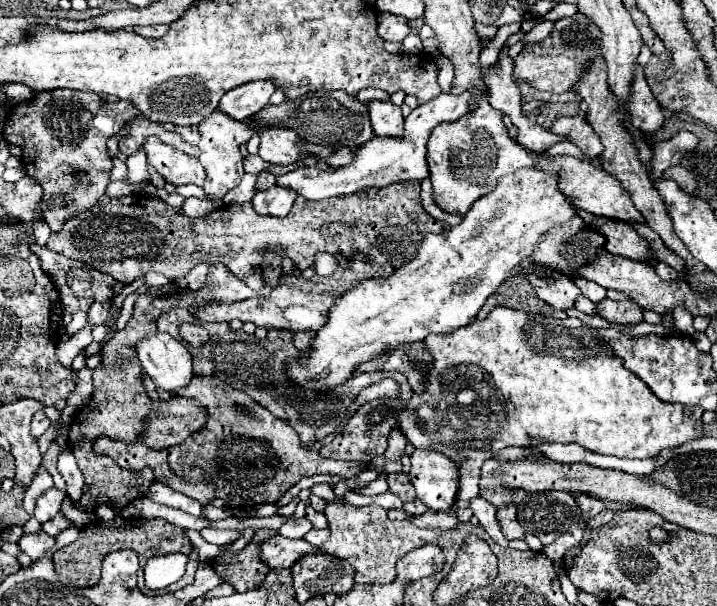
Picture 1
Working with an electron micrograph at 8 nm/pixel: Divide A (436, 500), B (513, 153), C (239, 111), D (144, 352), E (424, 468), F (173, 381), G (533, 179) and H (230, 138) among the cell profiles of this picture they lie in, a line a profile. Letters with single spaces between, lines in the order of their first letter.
A E
B
C
D F
G
H

